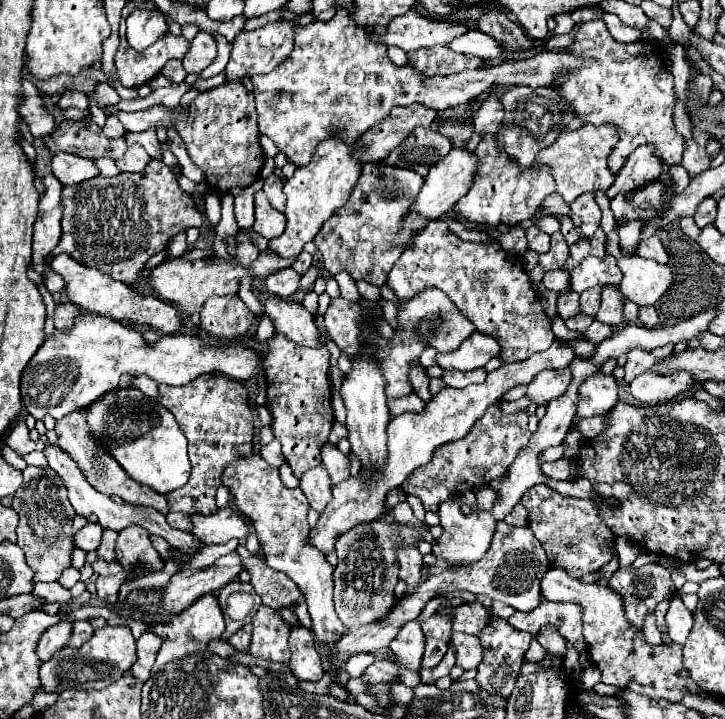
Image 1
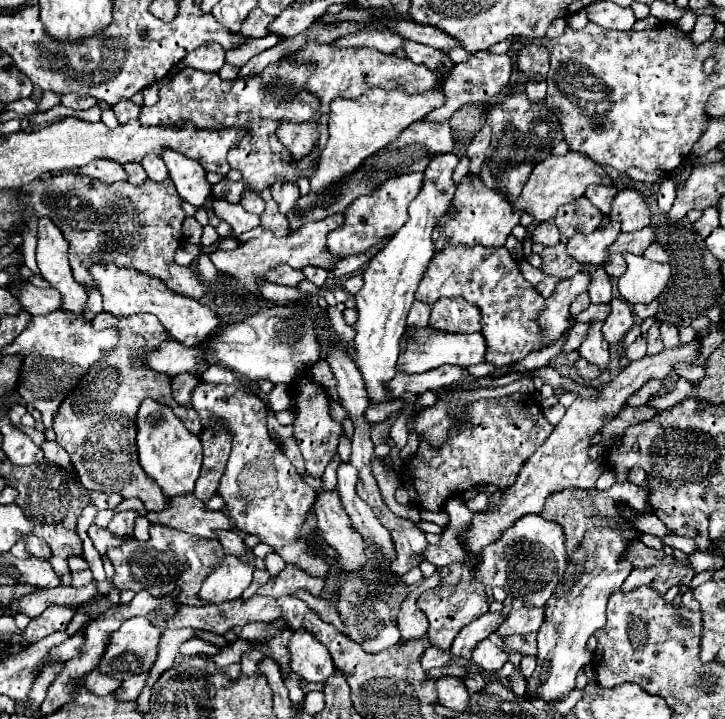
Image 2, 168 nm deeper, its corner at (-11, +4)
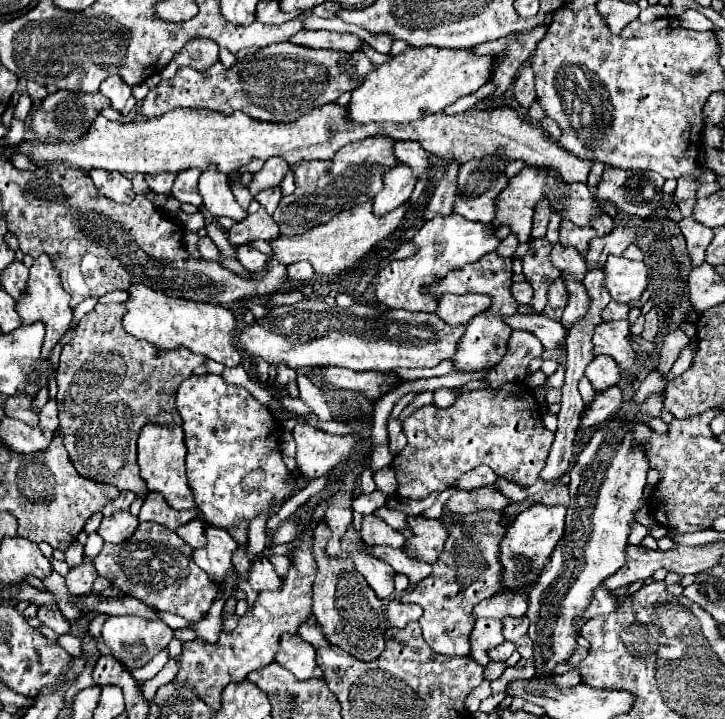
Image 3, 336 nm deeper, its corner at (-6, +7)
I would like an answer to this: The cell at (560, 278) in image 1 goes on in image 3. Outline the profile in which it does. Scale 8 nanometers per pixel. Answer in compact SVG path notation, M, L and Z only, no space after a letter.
M527 281L513 283L511 285L511 295L515 295L515 301L525 305L525 303L529 303L533 299L533 289L531 289L531 285Z

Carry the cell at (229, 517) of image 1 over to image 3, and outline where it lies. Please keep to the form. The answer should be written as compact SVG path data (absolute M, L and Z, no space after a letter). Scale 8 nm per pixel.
M157 491L147 495L147 499L141 507L141 513L139 513L139 521L155 521L155 523L161 523L173 531L195 517L197 517L197 513L193 509L191 511L177 511L177 509L169 507L167 501L163 499L163 495Z

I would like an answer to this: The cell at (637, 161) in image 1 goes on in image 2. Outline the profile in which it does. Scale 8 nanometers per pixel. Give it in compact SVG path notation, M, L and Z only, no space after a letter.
M626 188L614 196L610 218L622 224L622 232L634 232L648 226L650 216L648 202L638 190Z

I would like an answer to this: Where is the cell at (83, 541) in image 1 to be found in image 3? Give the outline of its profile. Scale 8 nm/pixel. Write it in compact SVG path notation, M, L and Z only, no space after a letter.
M119 511L119 513L113 513L111 517L103 517L97 533L107 543L123 543L135 533L137 525L139 525L139 519L135 515L131 515L129 511Z

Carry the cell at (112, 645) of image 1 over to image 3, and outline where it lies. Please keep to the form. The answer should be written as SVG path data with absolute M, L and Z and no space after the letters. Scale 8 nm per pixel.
M109 615L103 625L103 639L105 645L117 655L117 659L127 669L133 669L133 667L143 667L161 649L165 649L173 639L173 629L169 629L161 619L143 619L135 615Z

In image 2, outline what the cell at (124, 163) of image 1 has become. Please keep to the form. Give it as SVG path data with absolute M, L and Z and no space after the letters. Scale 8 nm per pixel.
M144 156L144 160L140 162L142 168L146 170L148 178L156 180L156 182L162 182L164 178L168 178L168 170L166 170L166 164L162 162L160 156Z

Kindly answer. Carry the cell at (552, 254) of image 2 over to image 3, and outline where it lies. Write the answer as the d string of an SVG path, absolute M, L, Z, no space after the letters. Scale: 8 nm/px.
M547 237L531 239L529 241L529 251L525 253L523 261L523 275L533 287L533 299L531 299L531 309L535 309L535 315L541 313L547 305L547 289L549 285L559 277L559 269L553 267L549 261L551 253L551 243Z

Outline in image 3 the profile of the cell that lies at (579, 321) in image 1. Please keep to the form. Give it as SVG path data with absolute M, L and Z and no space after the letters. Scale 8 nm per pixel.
M611 301L605 311L603 311L603 321L619 321L619 319L627 319L629 313L629 305L621 305Z

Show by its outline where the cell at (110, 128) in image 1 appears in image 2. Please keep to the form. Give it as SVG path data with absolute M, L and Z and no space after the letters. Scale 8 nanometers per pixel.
M120 100L112 110L114 110L114 114L116 114L118 122L120 122L120 124L126 124L128 120L138 118L140 106L136 106L132 100Z

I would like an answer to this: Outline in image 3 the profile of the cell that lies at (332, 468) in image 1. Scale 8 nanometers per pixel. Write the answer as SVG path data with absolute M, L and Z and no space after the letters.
M351 527L347 531L347 535L345 535L343 549L351 555L351 559L355 563L355 569L365 577L365 581L375 591L375 595L381 601L387 601L393 595L393 577L395 577L395 571L385 561L359 551L357 549L357 541L359 541L359 537L355 535L355 529Z

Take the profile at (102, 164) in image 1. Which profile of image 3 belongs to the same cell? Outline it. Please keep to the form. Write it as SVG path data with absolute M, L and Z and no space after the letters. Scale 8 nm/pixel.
M127 173L125 177L133 183L135 193L145 193L145 191L149 189L149 187L147 187L147 181L145 181L145 175L141 175L141 173Z

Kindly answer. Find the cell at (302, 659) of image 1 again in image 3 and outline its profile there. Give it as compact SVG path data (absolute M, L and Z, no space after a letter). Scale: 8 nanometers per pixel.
M283 633L275 661L287 671L291 671L299 681L323 677L323 671L315 663L315 649L311 649L311 645L297 635Z

